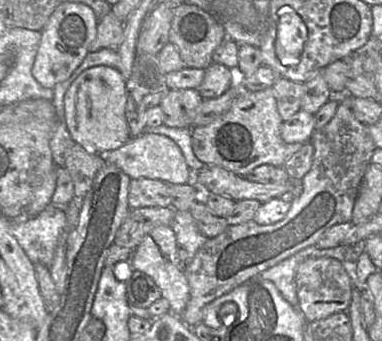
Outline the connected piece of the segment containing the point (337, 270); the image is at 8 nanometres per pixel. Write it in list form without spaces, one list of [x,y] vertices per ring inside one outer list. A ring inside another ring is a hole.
[[[311,258],[302,262],[295,274],[299,311],[311,323],[339,312],[346,312],[352,297],[352,280],[342,262],[330,258]]]

